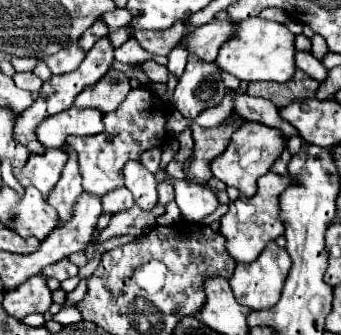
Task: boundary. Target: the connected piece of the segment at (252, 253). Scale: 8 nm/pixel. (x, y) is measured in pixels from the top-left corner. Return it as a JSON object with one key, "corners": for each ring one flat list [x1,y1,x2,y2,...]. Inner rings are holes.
{"corners":[[268,172,257,180,257,192,252,197,240,195,230,203,228,213,220,219,220,233,226,237,226,251,232,253,232,259,240,263,252,263,262,249,272,243,276,237,284,235,284,225,280,223,279,195,292,183,290,175,278,175]]}

